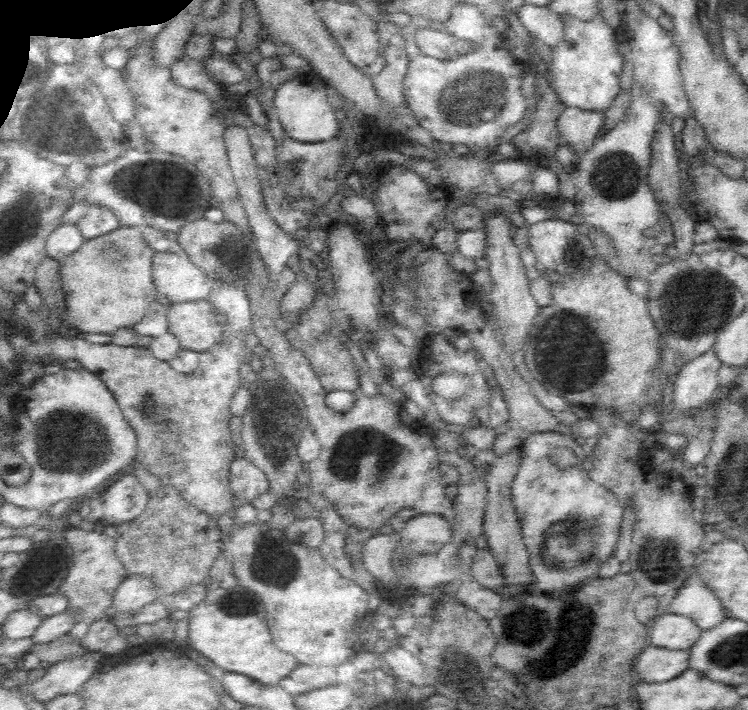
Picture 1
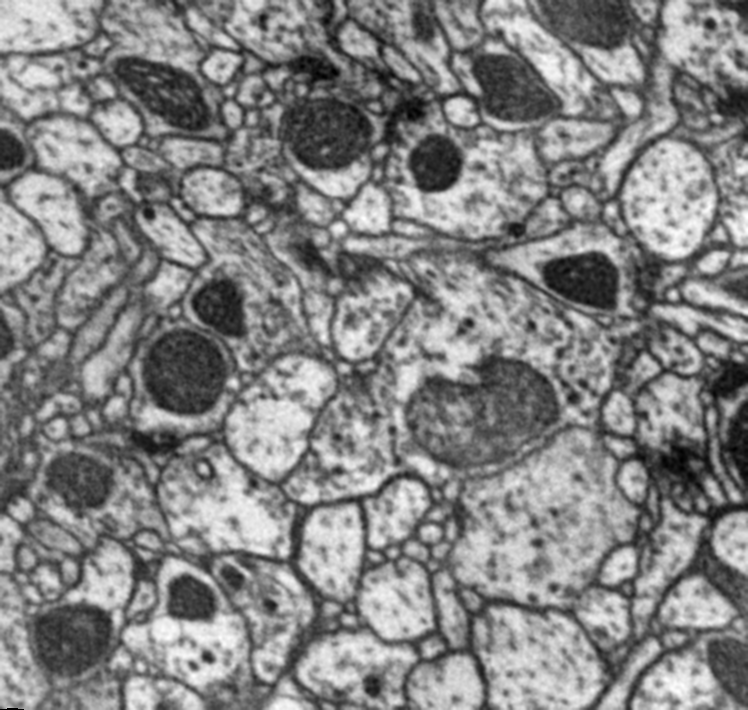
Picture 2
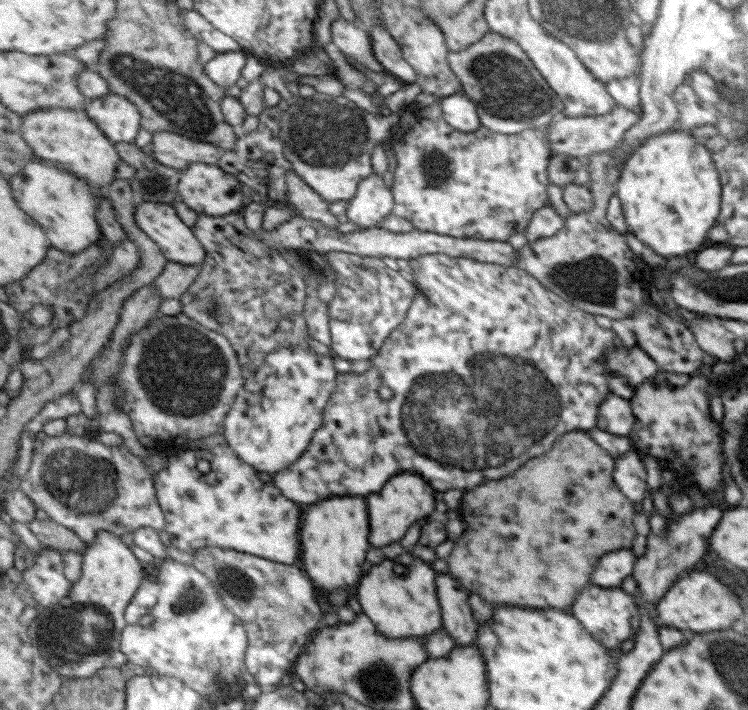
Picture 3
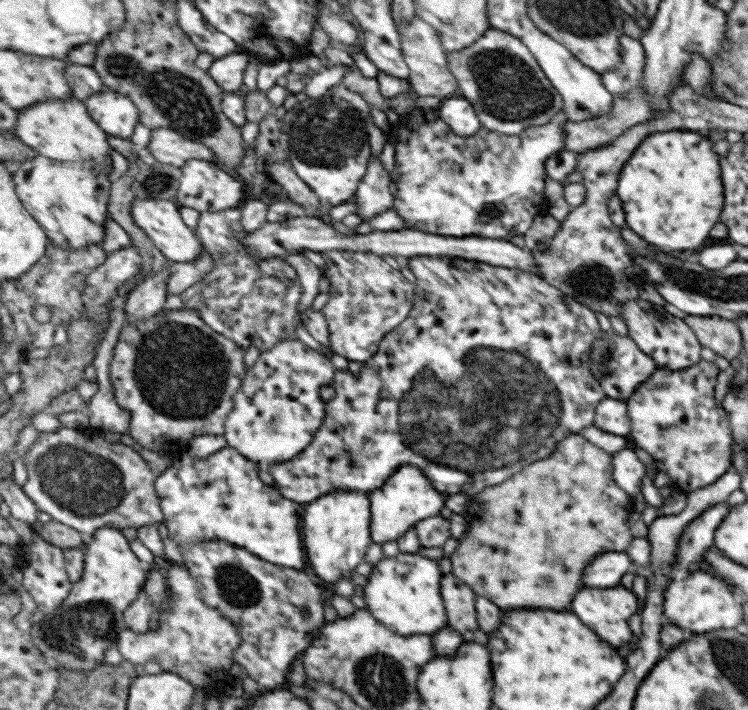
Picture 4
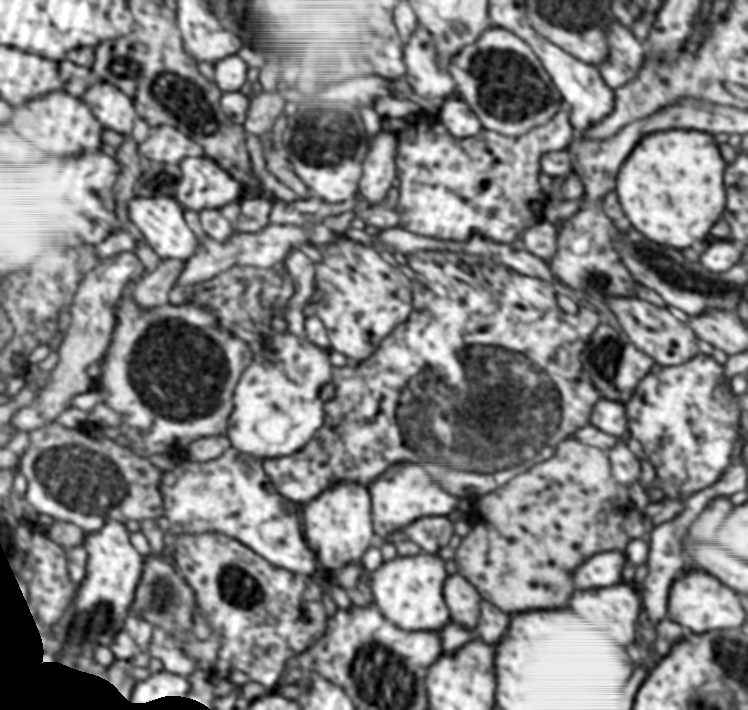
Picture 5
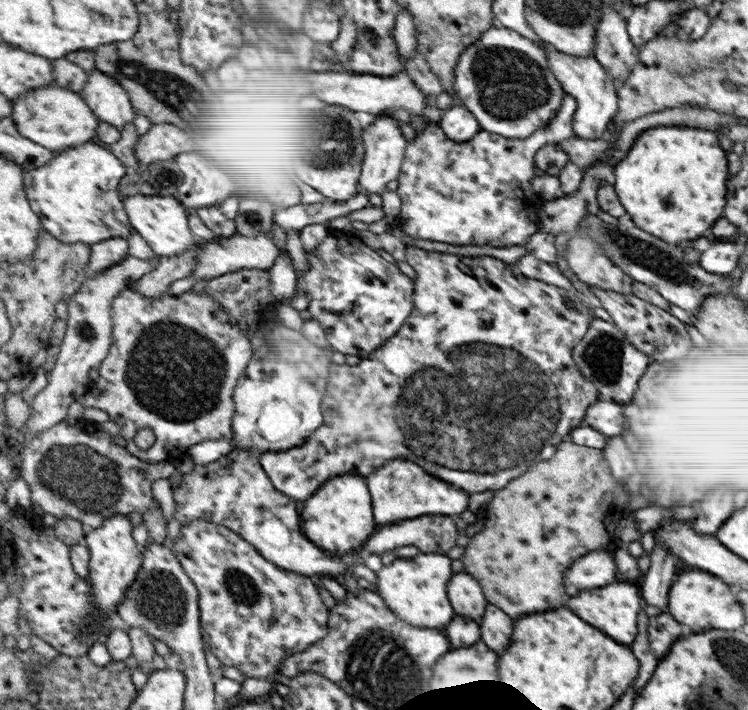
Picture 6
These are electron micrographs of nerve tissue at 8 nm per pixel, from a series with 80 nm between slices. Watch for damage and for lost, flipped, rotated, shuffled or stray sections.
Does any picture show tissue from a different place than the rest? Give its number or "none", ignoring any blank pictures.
1

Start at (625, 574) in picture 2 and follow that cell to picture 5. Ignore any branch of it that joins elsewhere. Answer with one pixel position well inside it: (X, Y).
(603, 571)

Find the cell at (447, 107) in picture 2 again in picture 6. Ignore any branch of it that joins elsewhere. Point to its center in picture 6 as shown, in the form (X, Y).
(459, 123)

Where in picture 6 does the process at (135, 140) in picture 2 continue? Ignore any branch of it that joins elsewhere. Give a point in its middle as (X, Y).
(113, 104)

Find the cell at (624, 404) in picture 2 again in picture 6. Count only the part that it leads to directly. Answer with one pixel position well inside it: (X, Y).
(609, 418)

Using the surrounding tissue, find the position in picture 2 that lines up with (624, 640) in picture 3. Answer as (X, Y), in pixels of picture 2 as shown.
(624, 640)

